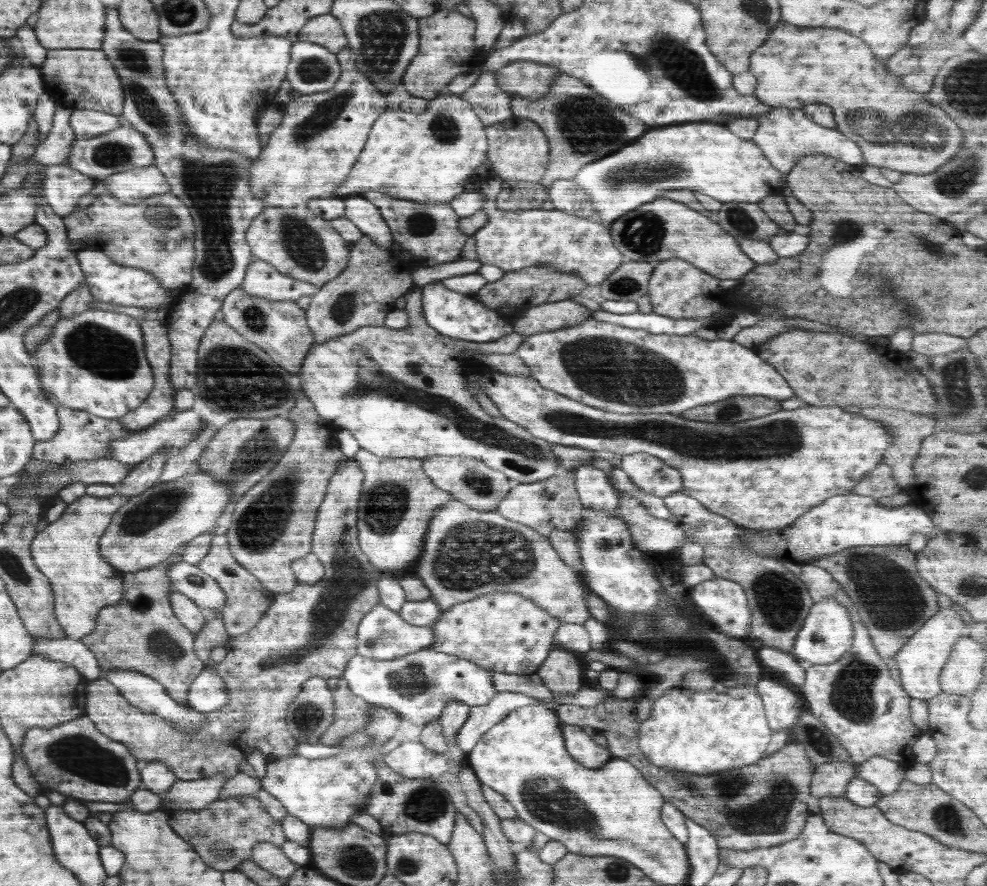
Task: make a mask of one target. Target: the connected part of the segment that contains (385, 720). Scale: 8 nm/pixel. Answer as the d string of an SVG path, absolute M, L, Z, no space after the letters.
M370 704L369 723L356 748L344 750L328 758L302 759L286 757L266 765L261 788L275 796L286 807L287 814L297 816L309 827L323 826L340 830L348 826L351 816L364 811L371 788L378 781L375 760L382 759L380 749L392 739L400 726L396 712Z

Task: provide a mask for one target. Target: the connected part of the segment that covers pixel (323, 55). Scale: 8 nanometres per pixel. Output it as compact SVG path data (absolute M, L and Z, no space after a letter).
M297 40L290 49L290 56L286 79L290 81L292 90L296 90L302 95L330 90L338 80L340 73L344 70L338 64L336 54L326 50L325 46L314 42Z

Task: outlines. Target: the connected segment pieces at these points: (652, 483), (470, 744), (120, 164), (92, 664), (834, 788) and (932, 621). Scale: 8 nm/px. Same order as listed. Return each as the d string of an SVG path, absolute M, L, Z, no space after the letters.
M648 453L622 455L619 466L643 492L665 497L682 490L682 475Z
M497 692L487 704L471 708L470 716L455 736L457 747L469 753L489 728L504 720L510 712L529 705L539 705L538 699L522 693Z
M124 121L120 128L115 128L110 132L98 134L90 139L76 139L71 144L68 163L73 170L99 182L126 170L148 168L155 164L156 157L149 142L146 142L145 134Z
M60 638L60 640L34 639L34 655L48 657L52 661L64 662L76 668L76 671L88 682L100 678L101 668L92 651L81 640Z
M827 762L815 768L809 785L810 796L822 799L824 796L843 796L847 785L855 778L856 768L849 762Z
M956 607L939 609L922 625L920 630L906 642L896 654L896 668L900 672L900 684L911 699L928 701L942 693L940 674L956 640L969 635L964 614Z

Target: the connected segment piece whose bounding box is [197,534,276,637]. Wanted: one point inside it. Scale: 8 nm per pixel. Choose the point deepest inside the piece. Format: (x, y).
(247, 600)

